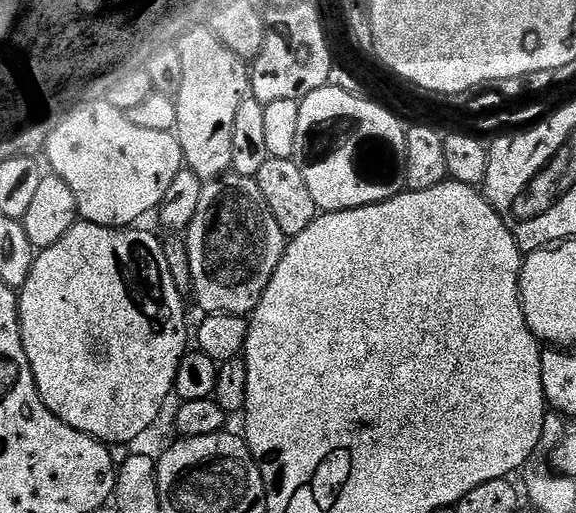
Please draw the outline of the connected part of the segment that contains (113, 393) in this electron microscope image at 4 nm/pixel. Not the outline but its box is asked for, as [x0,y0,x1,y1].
[18,220,188,447]

